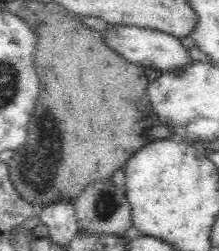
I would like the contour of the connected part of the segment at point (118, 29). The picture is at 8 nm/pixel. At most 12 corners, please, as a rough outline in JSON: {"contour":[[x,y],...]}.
{"contour":[[112,23],[98,32],[130,63],[175,73],[191,57],[163,31]]}

